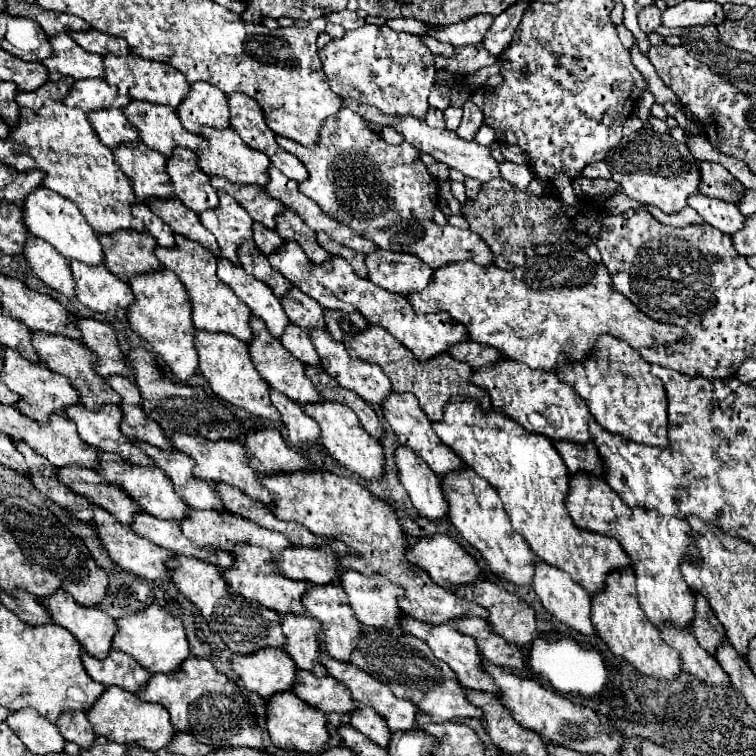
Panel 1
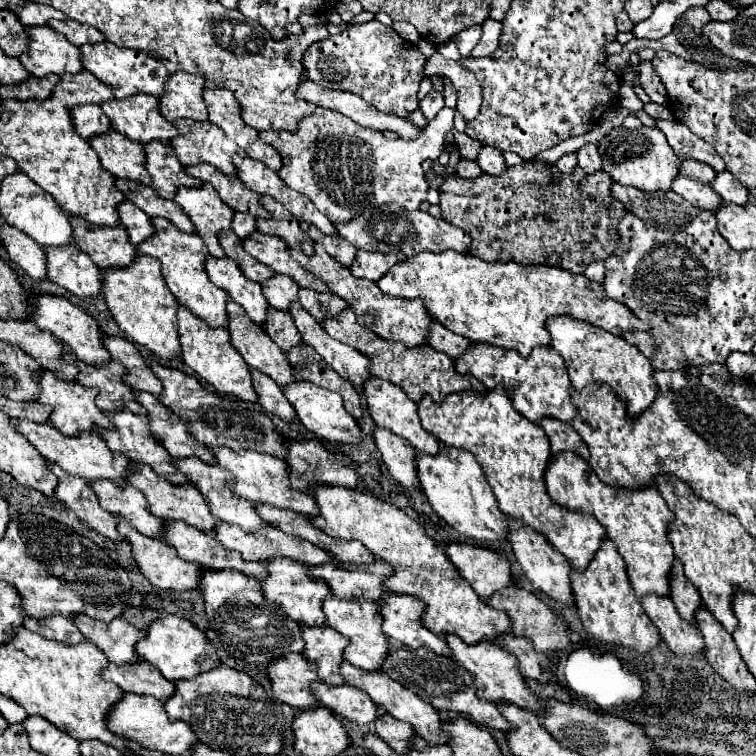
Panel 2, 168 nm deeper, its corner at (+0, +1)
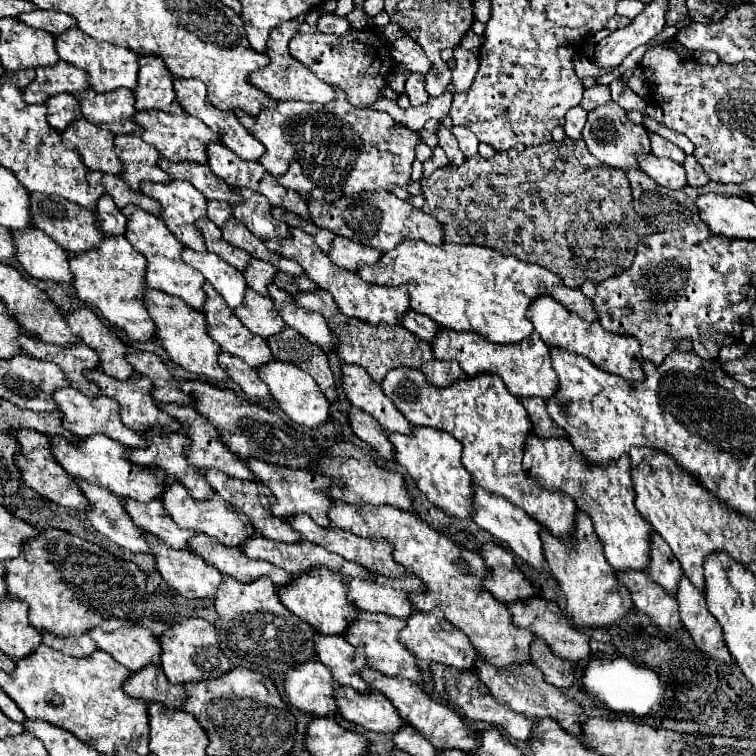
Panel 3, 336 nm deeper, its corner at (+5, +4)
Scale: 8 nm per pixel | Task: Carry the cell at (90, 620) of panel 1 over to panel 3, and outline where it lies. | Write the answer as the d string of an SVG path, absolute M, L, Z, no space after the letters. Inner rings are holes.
M127 626L117 632L105 632L101 628L93 628L89 632L95 644L109 652L119 664L127 666L131 672L139 672L149 664L157 664L161 660L161 644L159 638L143 626Z

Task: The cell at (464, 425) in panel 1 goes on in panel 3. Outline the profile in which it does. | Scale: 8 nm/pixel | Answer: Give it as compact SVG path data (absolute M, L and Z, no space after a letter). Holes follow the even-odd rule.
M403 366L385 374L381 390L383 394L387 392L395 408L399 408L413 426L431 426L457 438L463 444L463 466L473 482L491 494L505 496L509 502L531 514L533 520L543 524L551 534L563 542L571 542L577 504L563 492L539 486L537 480L523 472L523 446L533 426L519 398L507 392L499 376L481 372L473 378L457 380L451 386L439 388L429 384L421 370Z

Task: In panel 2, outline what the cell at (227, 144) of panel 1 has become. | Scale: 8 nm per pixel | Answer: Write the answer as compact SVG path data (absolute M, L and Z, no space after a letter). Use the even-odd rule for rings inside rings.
M178 119L174 121L174 125L180 129L180 135L170 143L176 149L180 163L184 165L210 163L226 175L238 175L232 157L240 153L240 147L228 141L220 127L208 121L200 123L192 119Z

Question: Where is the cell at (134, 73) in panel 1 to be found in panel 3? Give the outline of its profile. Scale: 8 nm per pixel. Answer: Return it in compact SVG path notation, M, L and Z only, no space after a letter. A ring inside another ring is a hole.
M69 28L63 34L55 34L55 52L59 54L61 60L81 68L83 72L87 72L87 80L91 90L95 92L109 92L115 88L135 88L135 76L137 76L137 60L139 56L135 52L131 52L129 48L121 48L121 46L111 46L109 42L97 42L89 36L85 36L79 28Z

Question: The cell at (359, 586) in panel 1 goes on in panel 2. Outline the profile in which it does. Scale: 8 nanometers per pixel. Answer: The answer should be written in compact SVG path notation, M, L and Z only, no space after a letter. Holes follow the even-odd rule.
M384 593L378 603L382 615L382 631L390 637L408 645L416 647L430 647L438 655L450 655L448 645L442 637L422 627L422 611L424 603L414 595L398 595L398 593Z

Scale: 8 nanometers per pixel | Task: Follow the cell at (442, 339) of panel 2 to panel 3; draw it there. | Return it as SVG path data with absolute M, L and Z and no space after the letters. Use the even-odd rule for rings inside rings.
M409 310L401 320L403 320L401 324L403 324L407 330L411 330L415 336L419 336L421 340L427 340L427 342L431 342L433 336L435 336L437 330L439 330L439 326L437 326L431 318L421 316L421 314L417 314L415 310Z

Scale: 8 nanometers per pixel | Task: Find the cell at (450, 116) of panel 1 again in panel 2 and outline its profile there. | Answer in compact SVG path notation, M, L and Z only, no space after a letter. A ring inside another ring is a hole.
M318 107L308 119L304 119L300 131L262 131L260 139L282 155L284 167L278 175L288 187L306 195L332 223L348 223L384 203L396 203L404 209L420 209L420 203L426 201L430 189L420 165L424 159L440 155L440 143L444 143L454 127L454 113L454 109L444 107L432 123L426 125L424 135L412 143L400 143L400 137L388 141L382 131L360 127L346 115L324 107Z

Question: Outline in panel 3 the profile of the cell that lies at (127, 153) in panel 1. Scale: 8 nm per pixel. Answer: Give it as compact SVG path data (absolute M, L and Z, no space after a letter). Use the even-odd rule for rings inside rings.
M75 120L65 130L59 132L61 142L79 152L83 164L89 170L99 170L107 174L121 174L119 158L115 156L111 144L113 134L103 132L103 128L95 128L95 124L87 124L87 120Z

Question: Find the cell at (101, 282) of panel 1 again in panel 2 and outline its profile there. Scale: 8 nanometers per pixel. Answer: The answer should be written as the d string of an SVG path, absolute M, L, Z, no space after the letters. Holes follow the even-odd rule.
M48 247L48 279L68 289L76 297L96 297L102 293L102 271L92 259L72 247Z

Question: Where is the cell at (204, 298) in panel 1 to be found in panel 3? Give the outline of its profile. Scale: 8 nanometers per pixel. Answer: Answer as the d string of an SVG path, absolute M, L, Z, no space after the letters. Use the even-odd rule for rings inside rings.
M123 206L121 212L127 216L127 232L125 238L145 256L147 260L147 268L145 268L145 280L149 288L161 290L165 294L177 296L181 300L185 300L191 308L201 310L203 300L205 300L205 292L203 292L203 274L187 264L183 264L183 260L179 260L179 252L183 250L183 244L179 244L179 240L175 240L175 236L171 236L171 232L167 232L167 226L163 224L163 220L159 220L157 216L143 212L141 208L135 206Z

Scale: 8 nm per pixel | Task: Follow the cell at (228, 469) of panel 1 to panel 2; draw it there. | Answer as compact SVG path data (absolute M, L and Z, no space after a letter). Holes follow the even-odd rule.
M214 447L212 453L214 453L218 465L222 469L228 469L234 475L234 481L230 487L238 497L248 499L252 503L268 503L268 505L274 505L280 509L292 509L302 515L316 515L318 513L318 507L310 495L304 495L302 491L290 487L288 475L284 475L284 461L282 459L268 455L268 453L262 455L256 451L236 453L228 447Z

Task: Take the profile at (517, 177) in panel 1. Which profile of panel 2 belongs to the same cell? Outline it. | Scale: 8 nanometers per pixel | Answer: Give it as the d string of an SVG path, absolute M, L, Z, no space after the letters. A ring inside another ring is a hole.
M484 145L478 153L478 159L480 159L480 167L484 173L490 173L490 175L502 175L504 171L508 171L508 165L504 163L504 155L500 149L496 147L490 147L490 145Z

